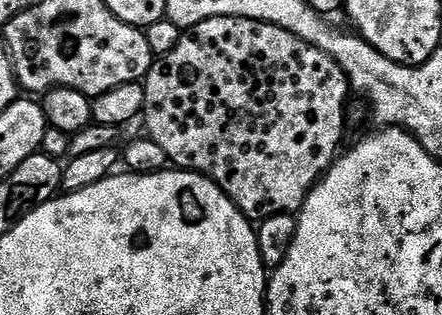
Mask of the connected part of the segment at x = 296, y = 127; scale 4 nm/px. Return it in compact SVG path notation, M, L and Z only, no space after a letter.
M213 17L201 21L195 27L188 27L180 34L177 45L169 49L169 53L158 56L152 62L147 78L142 80L145 101L141 123L147 126L146 134L161 149L165 149L168 160L176 168L185 171L197 171L206 179L211 179L237 205L242 215L252 221L262 221L271 215L286 215L298 212L316 183L323 178L323 174L335 162L340 154L339 142L343 139L343 122L347 119L347 91L349 84L347 74L341 65L329 53L317 49L311 43L306 43L301 37L289 33L272 23L246 19L245 17Z

